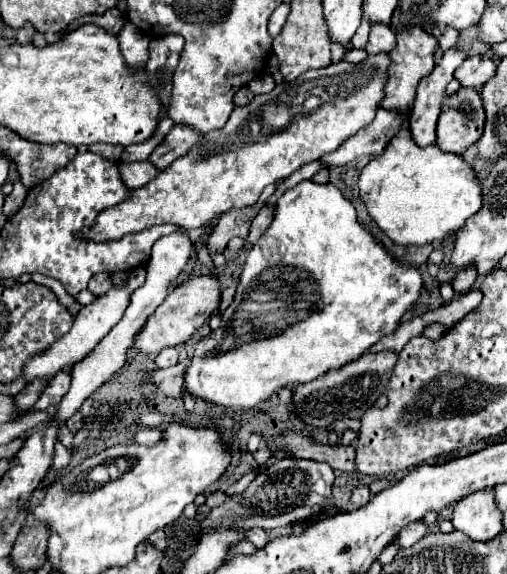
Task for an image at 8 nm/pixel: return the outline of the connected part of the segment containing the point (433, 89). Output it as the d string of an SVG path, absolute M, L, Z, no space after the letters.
M446 50L442 60L434 66L432 74L426 76L416 94L416 102L412 106L410 130L412 138L418 146L428 146L436 142L436 124L442 108L442 100L446 96L446 86L454 78L454 70L464 62L466 52Z

